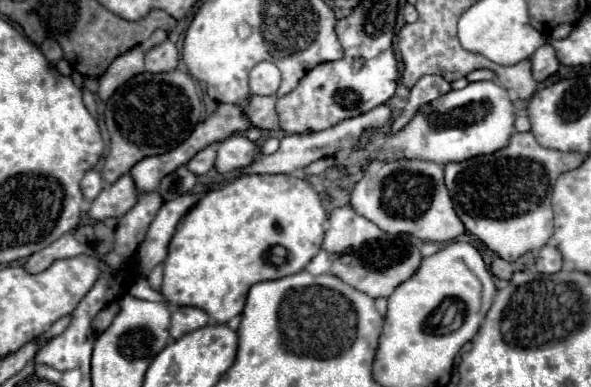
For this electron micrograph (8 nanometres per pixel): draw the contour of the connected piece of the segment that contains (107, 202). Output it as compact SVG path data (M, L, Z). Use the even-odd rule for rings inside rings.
M130 174L120 176L110 188L104 188L100 196L92 202L88 214L94 220L120 218L138 202L138 188Z

